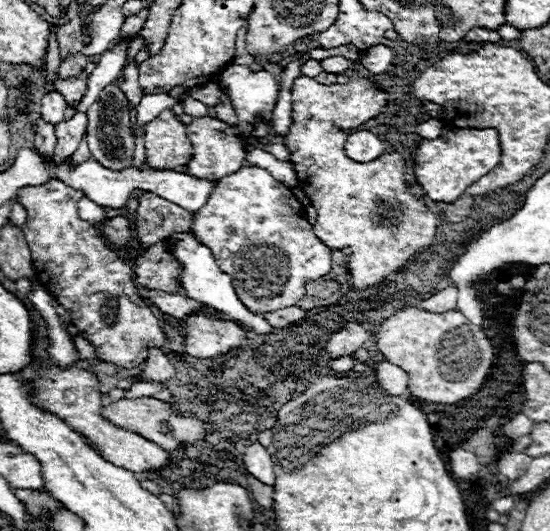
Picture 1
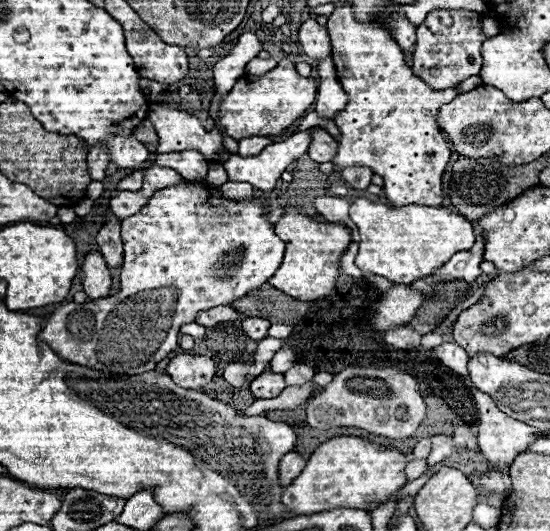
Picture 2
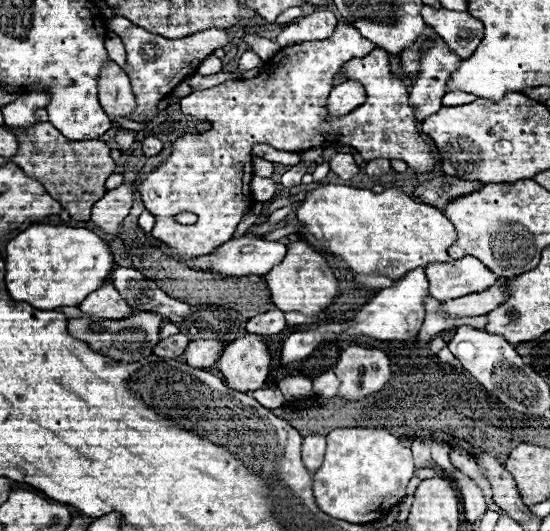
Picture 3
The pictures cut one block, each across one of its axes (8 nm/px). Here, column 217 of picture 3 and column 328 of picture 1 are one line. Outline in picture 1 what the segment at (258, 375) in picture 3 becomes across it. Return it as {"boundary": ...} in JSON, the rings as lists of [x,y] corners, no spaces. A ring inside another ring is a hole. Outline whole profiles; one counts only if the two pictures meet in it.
{"boundary":[[[344,356],[344,358],[336,358],[336,360],[330,360],[328,366],[334,370],[334,372],[348,372],[352,370],[356,364],[356,360],[352,356]]]}

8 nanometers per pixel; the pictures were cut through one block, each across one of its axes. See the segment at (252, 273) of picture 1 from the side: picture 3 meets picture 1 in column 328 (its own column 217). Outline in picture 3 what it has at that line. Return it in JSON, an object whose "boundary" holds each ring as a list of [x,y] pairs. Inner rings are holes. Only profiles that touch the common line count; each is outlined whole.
{"boundary":[[[258,236],[234,238],[216,248],[212,254],[194,258],[194,270],[220,272],[226,276],[250,276],[266,274],[286,256],[288,246],[278,240],[264,240]]]}

